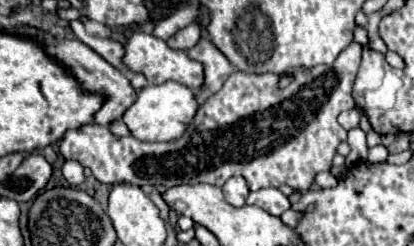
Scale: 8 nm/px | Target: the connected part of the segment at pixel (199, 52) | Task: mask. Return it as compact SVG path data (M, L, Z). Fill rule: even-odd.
M207 38L199 40L199 44L193 46L187 54L189 58L203 64L203 74L205 74L203 90L211 94L215 94L223 86L227 76L233 72L233 66L227 62L227 58Z

